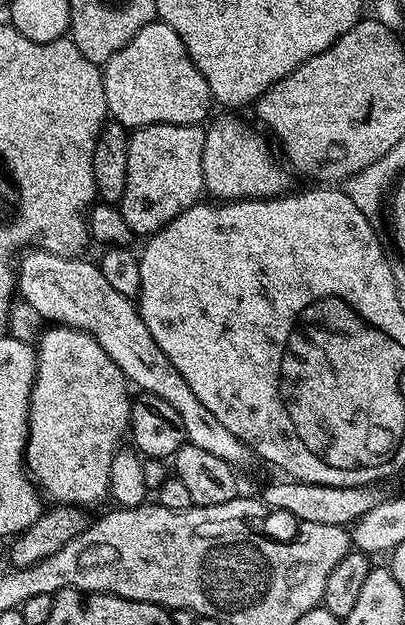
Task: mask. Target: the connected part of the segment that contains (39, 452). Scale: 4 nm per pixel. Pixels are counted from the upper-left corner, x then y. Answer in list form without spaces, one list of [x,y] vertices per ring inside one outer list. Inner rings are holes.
[[[51,328],[37,342],[35,383],[31,389],[31,416],[27,431],[25,465],[41,487],[42,493],[55,504],[74,504],[76,507],[99,502],[108,495],[111,465],[117,453],[115,426],[123,431],[131,416],[132,395],[127,395],[129,383],[123,373],[109,360],[105,348],[97,344],[92,334],[70,328]]]

